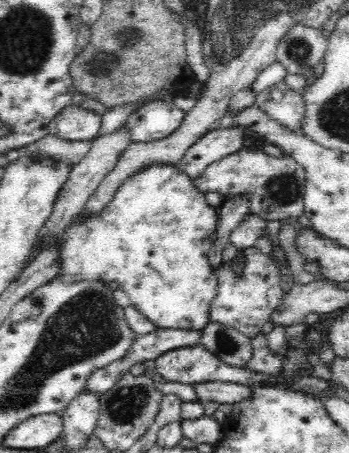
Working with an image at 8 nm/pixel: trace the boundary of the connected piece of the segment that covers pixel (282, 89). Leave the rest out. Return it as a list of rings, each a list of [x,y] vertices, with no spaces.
[[[278,82],[255,96],[255,106],[262,109],[269,118],[282,124],[282,127],[306,136],[303,126],[306,102],[302,92],[295,92],[284,82]]]

